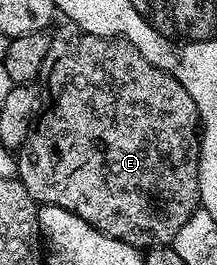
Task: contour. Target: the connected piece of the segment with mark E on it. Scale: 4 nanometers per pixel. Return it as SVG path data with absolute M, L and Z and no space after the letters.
M64 24L52 31L51 48L47 48L47 60L43 60L43 68L39 75L40 85L43 87L43 109L38 113L33 129L25 138L25 143L16 151L16 177L27 188L33 201L41 206L58 206L75 216L79 220L87 220L91 228L111 236L115 240L123 240L127 244L138 248L150 246L168 246L173 241L175 232L187 224L187 220L199 208L201 193L199 192L199 156L201 155L201 117L197 111L195 100L191 100L187 88L175 80L167 72L155 68L125 38L104 38L95 36L83 28L72 24Z

